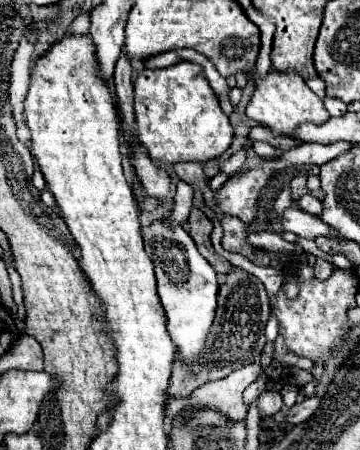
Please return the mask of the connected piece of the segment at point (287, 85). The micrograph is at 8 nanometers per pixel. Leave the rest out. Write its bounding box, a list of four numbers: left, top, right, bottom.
[246,71,330,137]

